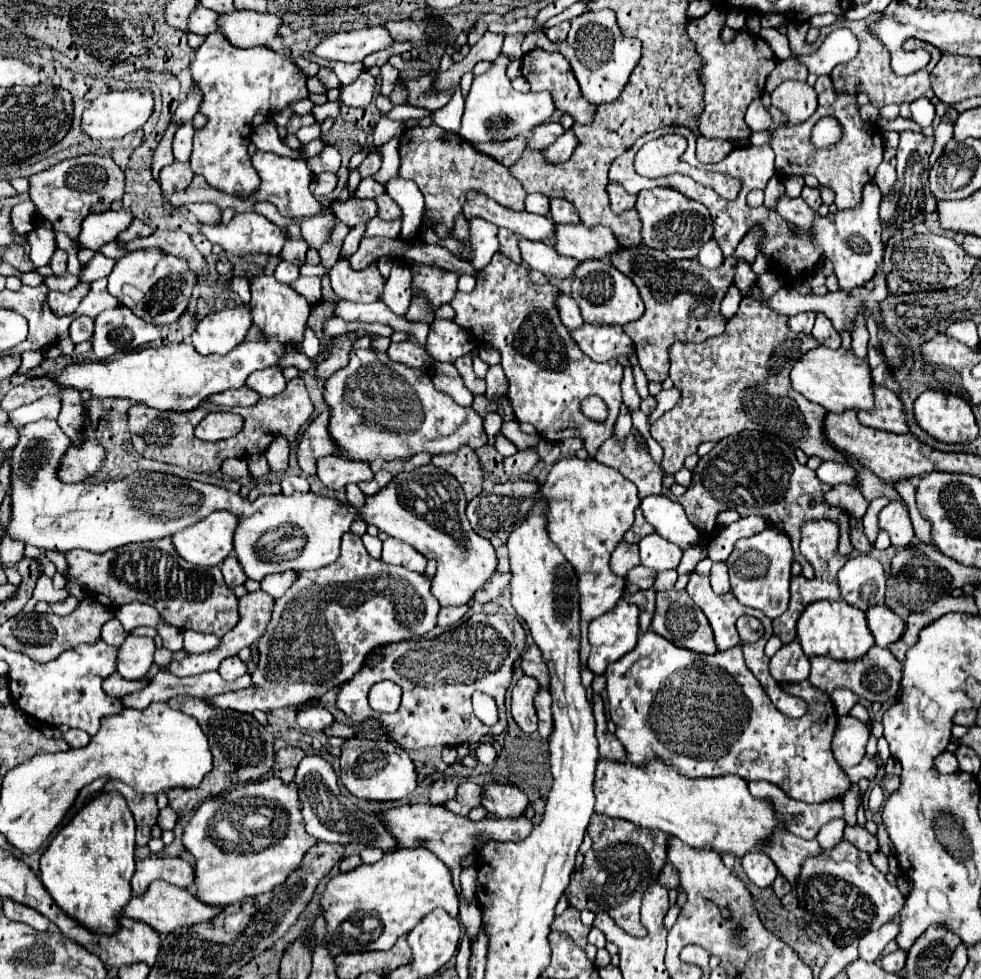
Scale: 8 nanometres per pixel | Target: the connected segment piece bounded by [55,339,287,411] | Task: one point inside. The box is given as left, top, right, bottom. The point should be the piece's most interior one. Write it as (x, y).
(176, 377)

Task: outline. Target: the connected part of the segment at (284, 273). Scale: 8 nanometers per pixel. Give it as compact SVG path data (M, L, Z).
M282 260L273 275L277 281L290 285L300 277L300 268L293 263Z

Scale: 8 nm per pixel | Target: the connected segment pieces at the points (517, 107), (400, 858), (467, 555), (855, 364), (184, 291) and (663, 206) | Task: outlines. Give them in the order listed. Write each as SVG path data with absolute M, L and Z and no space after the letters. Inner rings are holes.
M507 57L495 59L491 71L475 77L473 87L465 99L465 113L461 119L459 135L469 143L493 143L507 141L517 135L527 135L535 125L543 125L555 111L551 93L519 93L511 87L505 75L505 65L509 65Z
M395 849L381 861L339 873L327 883L321 897L329 927L331 953L387 951L395 941L409 933L433 909L445 909L451 917L459 913L459 895L453 887L451 869L427 849ZM335 937L335 939L333 939Z
M425 465L425 467L417 467L411 471L403 471L399 475L393 477L393 481L381 489L377 495L367 497L367 503L357 509L363 519L369 525L377 525L379 531L385 531L391 537L397 537L409 545L413 545L419 553L423 553L425 557L437 561L437 573L431 581L431 593L435 595L435 599L439 601L441 607L459 607L459 605L467 605L473 595L485 587L485 583L497 573L497 555L495 549L491 545L489 539L479 537L467 517L465 517L465 493L463 487L459 485L459 481L455 481L455 477L451 477L451 473L435 467L435 465Z
M817 347L809 353L805 353L795 369L791 371L791 385L797 393L807 397L813 403L819 403L831 413L845 413L847 409L855 411L867 411L871 405L875 405L873 399L873 377L871 377L871 367L867 359L861 359L853 353L853 349L827 349L827 347Z
M141 249L127 253L125 257L117 259L107 279L109 293L117 297L119 303L129 307L135 315L139 315L147 323L155 325L167 325L179 319L179 315L187 309L187 301L197 281L197 277L189 271L185 261L159 249Z
M663 187L643 189L637 195L635 209L641 221L643 243L651 249L665 251L669 257L695 259L701 245L713 239L713 221L709 209L699 201L683 197L683 193L679 193L677 189L663 189Z

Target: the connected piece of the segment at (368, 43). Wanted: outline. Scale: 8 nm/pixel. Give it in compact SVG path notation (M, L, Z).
M371 27L359 31L341 31L325 37L313 53L323 59L355 63L381 49L387 49L387 29Z

